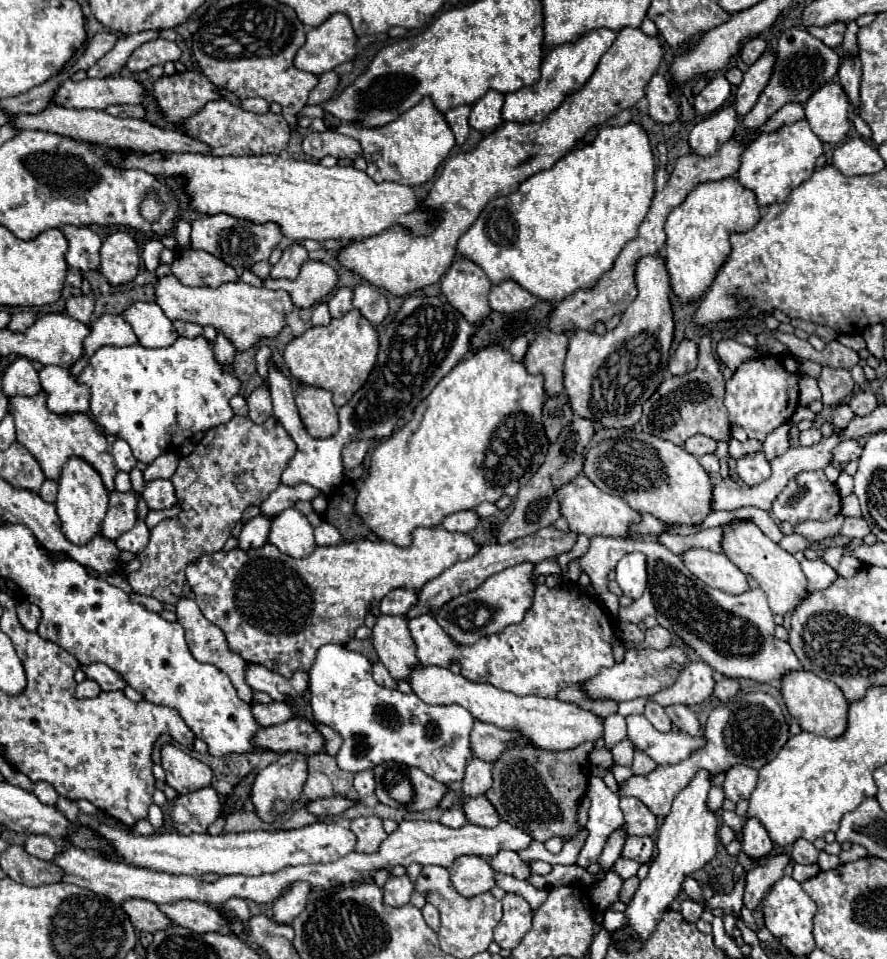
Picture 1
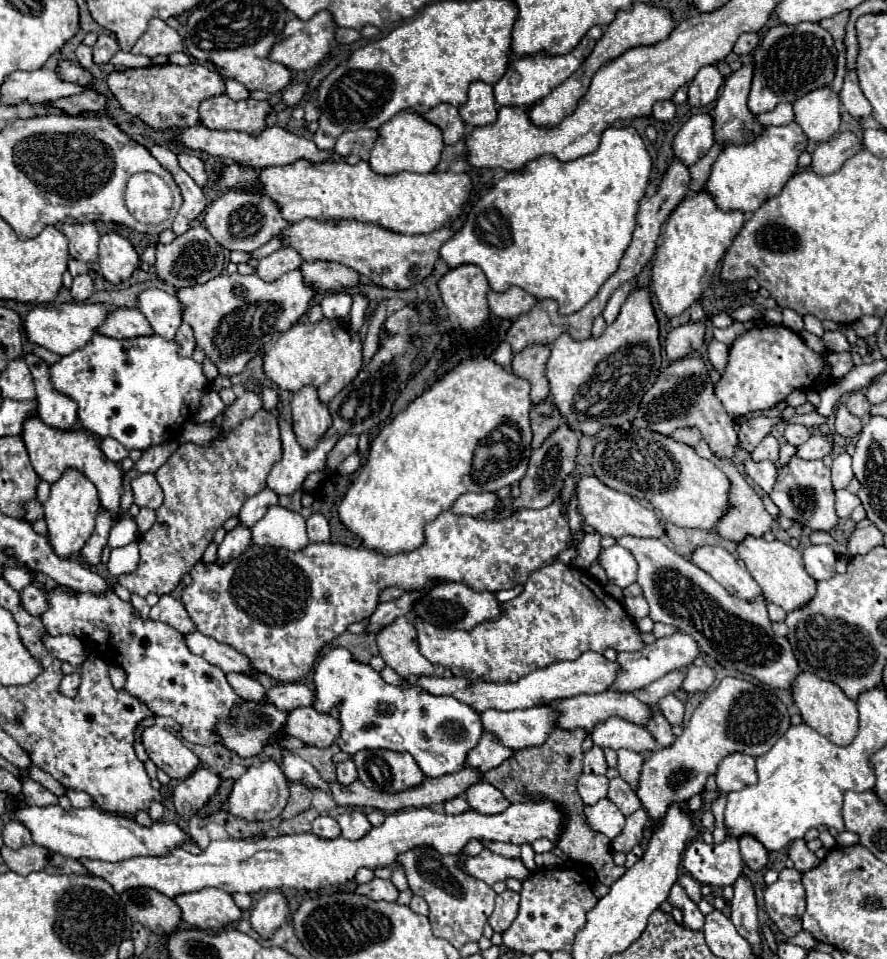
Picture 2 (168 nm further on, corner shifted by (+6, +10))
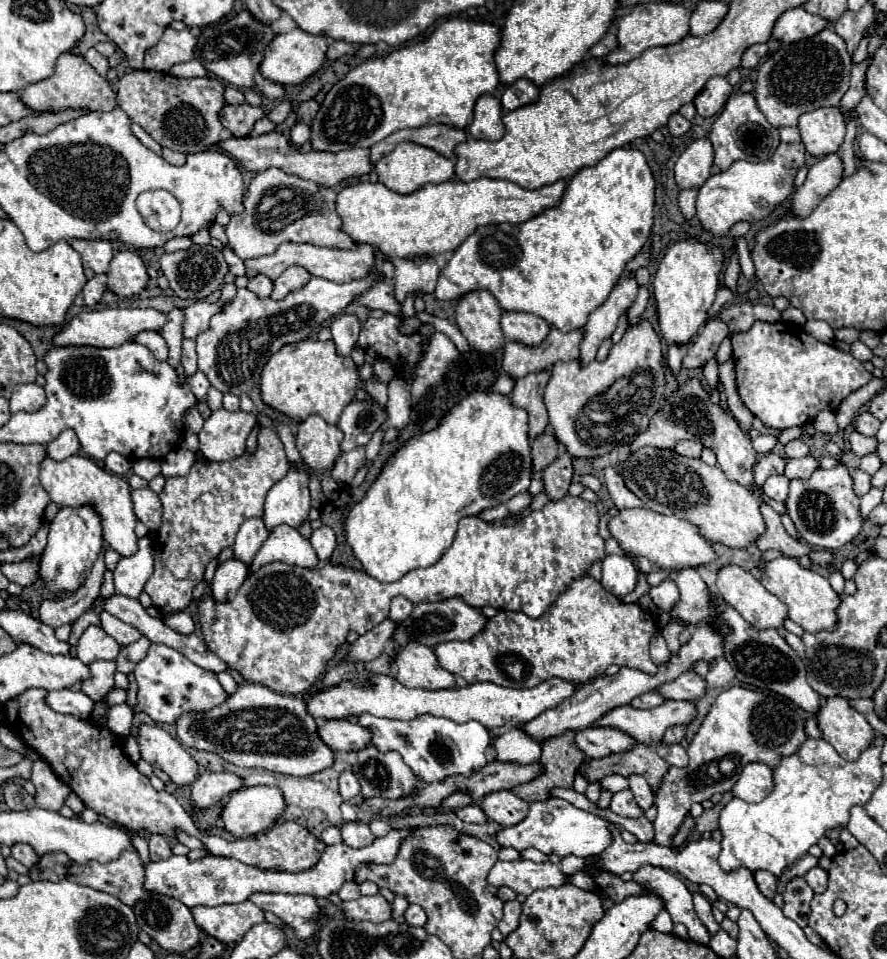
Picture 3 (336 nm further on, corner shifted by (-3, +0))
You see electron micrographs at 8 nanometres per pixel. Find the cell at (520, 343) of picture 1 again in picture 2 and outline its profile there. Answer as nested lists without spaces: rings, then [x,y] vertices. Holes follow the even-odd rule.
[[[502,342],[502,344],[498,346],[498,350],[492,354],[492,360],[494,360],[496,364],[500,364],[504,370],[510,368],[510,362],[512,362],[512,350],[510,350],[508,342]]]

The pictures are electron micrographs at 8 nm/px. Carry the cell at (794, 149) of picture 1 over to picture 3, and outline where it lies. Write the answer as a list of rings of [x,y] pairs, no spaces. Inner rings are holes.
[[[781,142],[771,160],[765,162],[733,162],[727,170],[713,174],[701,188],[697,198],[697,216],[705,230],[715,236],[725,236],[729,228],[741,220],[759,222],[767,218],[777,206],[781,206],[793,194],[793,180],[797,170],[805,164],[805,144],[803,142]]]

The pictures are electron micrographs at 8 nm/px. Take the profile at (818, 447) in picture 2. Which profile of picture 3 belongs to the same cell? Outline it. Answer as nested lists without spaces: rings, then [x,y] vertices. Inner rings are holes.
[[[805,456],[805,458],[793,458],[793,460],[787,460],[787,466],[785,466],[785,476],[787,478],[809,478],[815,470],[819,468],[819,458],[815,456]]]

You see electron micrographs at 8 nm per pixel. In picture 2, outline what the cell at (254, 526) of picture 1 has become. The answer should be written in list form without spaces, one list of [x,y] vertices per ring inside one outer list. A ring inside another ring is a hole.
[[[236,526],[232,532],[226,534],[224,542],[218,546],[218,560],[216,564],[224,566],[226,562],[238,558],[250,546],[250,528]]]

